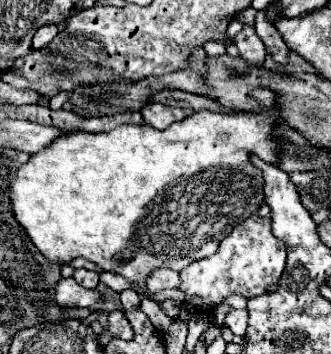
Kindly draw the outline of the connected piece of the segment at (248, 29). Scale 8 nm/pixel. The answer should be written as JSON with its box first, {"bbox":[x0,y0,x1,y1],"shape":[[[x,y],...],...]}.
{"bbox":[236,26,266,64],"shape":[[[244,26],[244,30],[236,34],[236,46],[240,50],[240,56],[248,60],[248,64],[264,64],[266,50],[252,26]]]}

